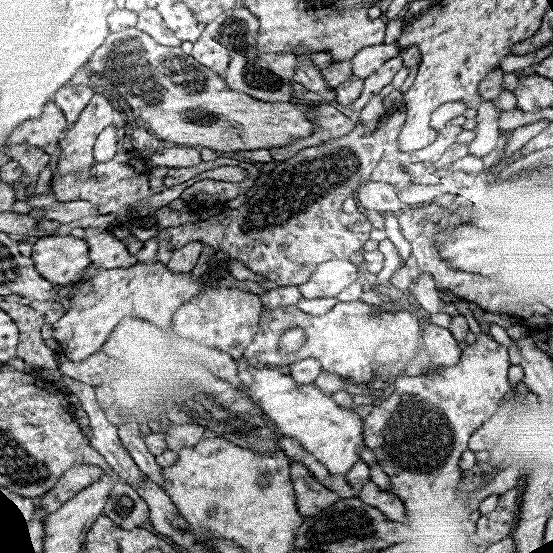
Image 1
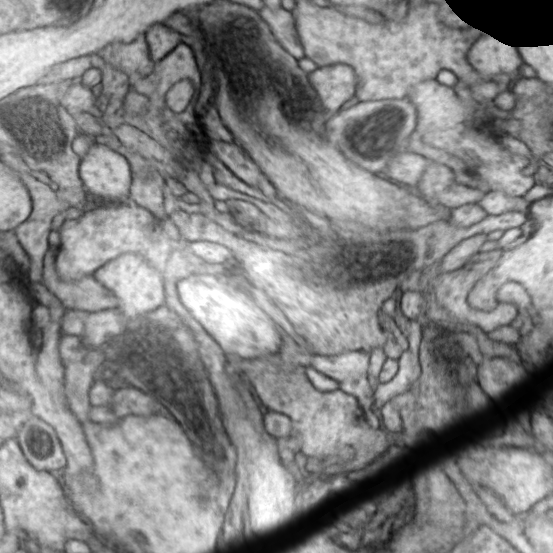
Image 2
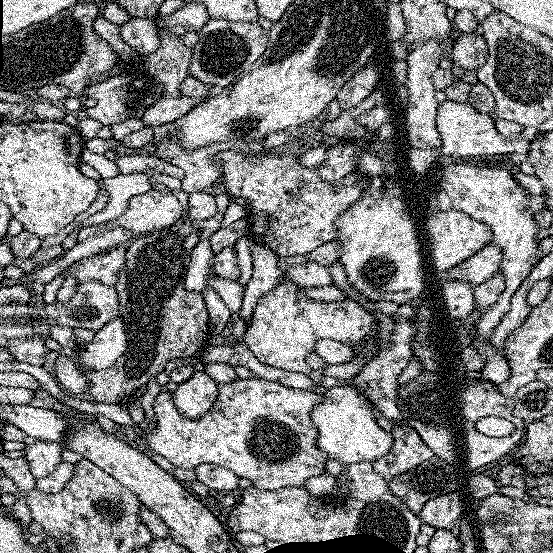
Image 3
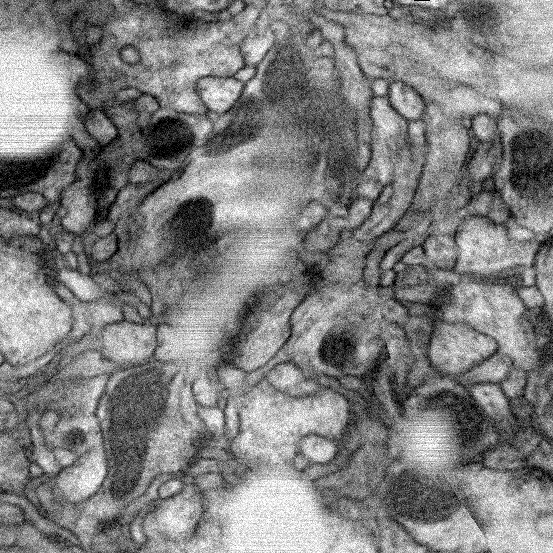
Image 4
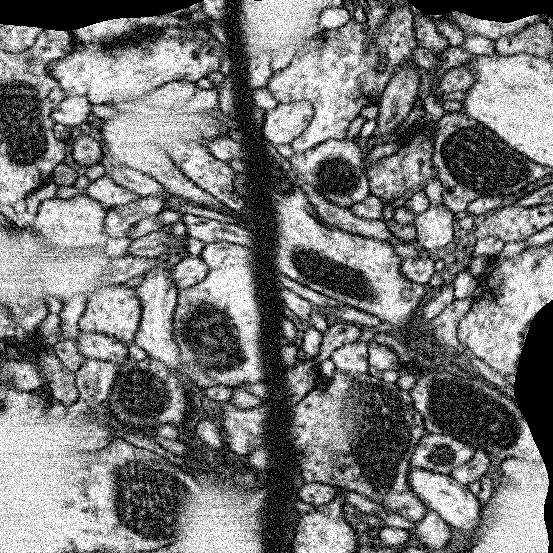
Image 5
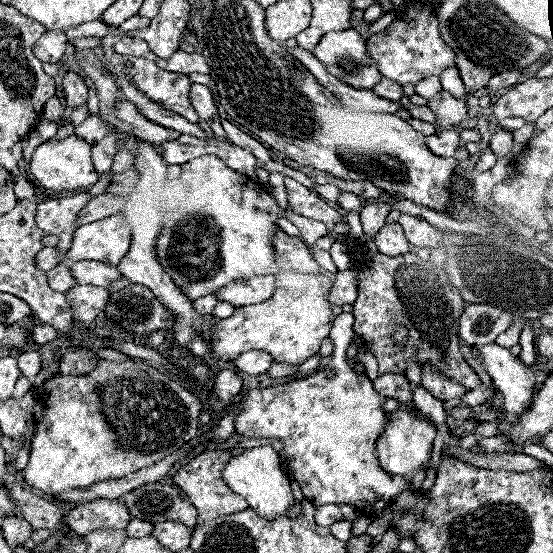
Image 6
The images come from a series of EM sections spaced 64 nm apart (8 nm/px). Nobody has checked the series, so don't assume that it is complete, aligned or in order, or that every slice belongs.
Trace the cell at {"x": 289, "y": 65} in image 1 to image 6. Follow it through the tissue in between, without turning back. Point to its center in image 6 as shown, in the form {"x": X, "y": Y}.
{"x": 390, "y": 89}

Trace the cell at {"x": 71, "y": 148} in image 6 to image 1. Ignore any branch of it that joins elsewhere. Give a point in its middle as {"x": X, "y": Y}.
{"x": 60, "y": 260}

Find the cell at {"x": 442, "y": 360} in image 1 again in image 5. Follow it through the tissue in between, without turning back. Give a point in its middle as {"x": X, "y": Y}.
{"x": 322, "y": 539}

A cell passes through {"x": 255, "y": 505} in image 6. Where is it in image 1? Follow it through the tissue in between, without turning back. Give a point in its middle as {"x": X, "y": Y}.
{"x": 304, "y": 414}

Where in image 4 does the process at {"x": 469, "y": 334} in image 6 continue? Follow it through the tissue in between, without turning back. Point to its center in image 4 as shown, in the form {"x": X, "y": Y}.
{"x": 80, "y": 433}

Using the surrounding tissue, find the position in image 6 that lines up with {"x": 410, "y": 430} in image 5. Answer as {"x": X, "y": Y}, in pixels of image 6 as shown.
{"x": 455, "y": 302}

